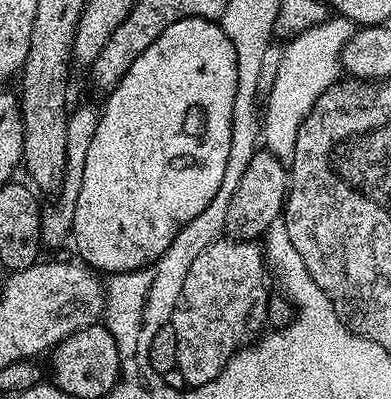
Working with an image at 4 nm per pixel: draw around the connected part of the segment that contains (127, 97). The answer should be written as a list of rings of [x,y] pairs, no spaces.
[[[184,18],[180,22],[172,22],[148,50],[128,66],[128,74],[120,78],[120,82],[105,97],[106,105],[101,105],[96,134],[92,134],[92,146],[88,146],[88,158],[84,158],[84,180],[80,182],[80,194],[76,198],[76,214],[74,215],[74,231],[72,245],[79,252],[81,263],[97,270],[99,273],[113,274],[115,272],[137,272],[139,268],[146,268],[154,264],[172,240],[176,238],[182,227],[196,218],[216,192],[224,179],[224,170],[228,166],[229,142],[232,140],[232,106],[236,96],[237,66],[236,52],[232,42],[225,34],[221,25],[213,20]]]

